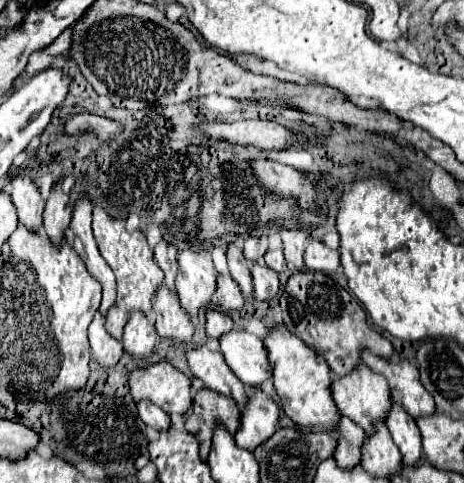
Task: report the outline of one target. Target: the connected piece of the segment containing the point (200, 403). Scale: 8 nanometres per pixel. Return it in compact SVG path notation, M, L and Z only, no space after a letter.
M203 389L195 395L193 413L185 421L185 431L191 433L199 443L199 457L207 461L207 455L211 451L213 431L217 429L217 423L223 423L223 427L235 435L237 427L241 425L241 411L233 403L233 399L219 395L215 391Z

